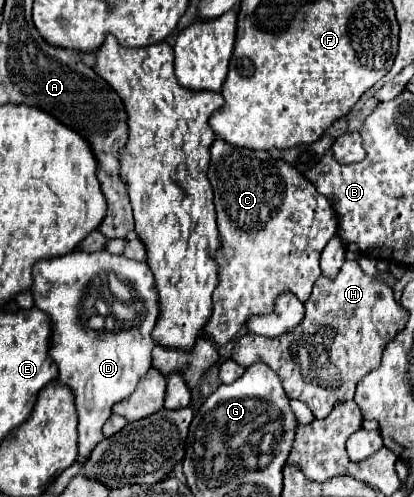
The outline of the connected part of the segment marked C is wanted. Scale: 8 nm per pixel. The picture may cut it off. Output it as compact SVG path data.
M215 139L211 145L209 181L215 193L217 229L223 249L219 251L219 285L213 293L213 315L207 321L205 333L215 337L217 345L231 341L251 315L267 315L273 309L273 301L281 291L291 291L299 301L307 301L311 287L321 275L319 257L327 241L335 235L335 215L327 197L319 195L315 187L283 159L271 157L269 151L243 149Z

